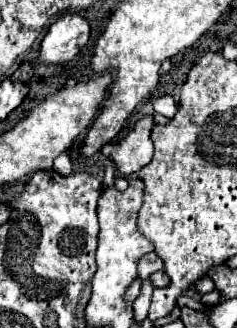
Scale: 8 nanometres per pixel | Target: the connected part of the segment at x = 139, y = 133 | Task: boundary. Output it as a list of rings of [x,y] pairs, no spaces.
[[[150,115],[142,117],[136,121],[134,129],[122,141],[102,145],[100,153],[114,161],[122,177],[132,177],[132,173],[138,173],[152,161],[152,141],[150,141],[152,125],[154,121]]]

